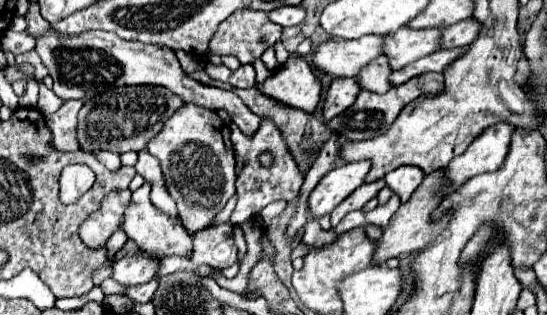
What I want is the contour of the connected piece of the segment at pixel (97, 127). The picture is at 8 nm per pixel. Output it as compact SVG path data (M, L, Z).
M123 86L95 96L93 100L87 100L79 112L77 138L81 140L81 150L91 152L103 148L115 154L143 150L181 106L183 100L163 86Z

